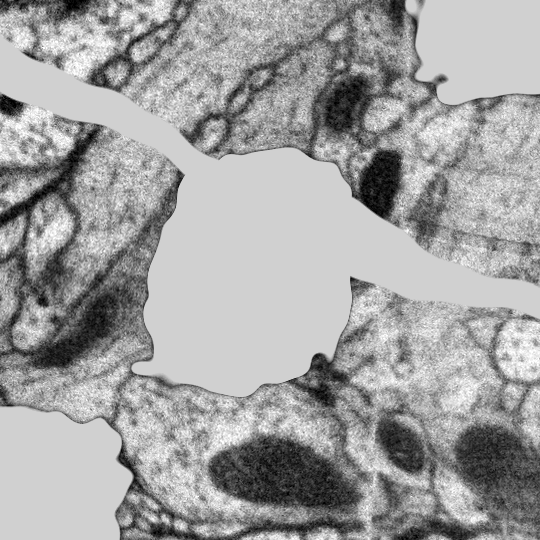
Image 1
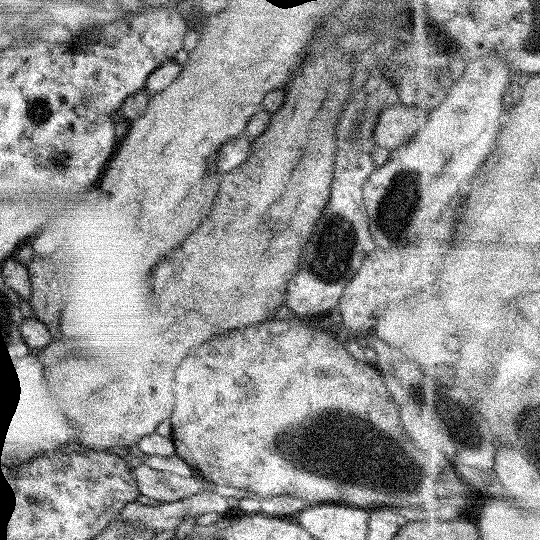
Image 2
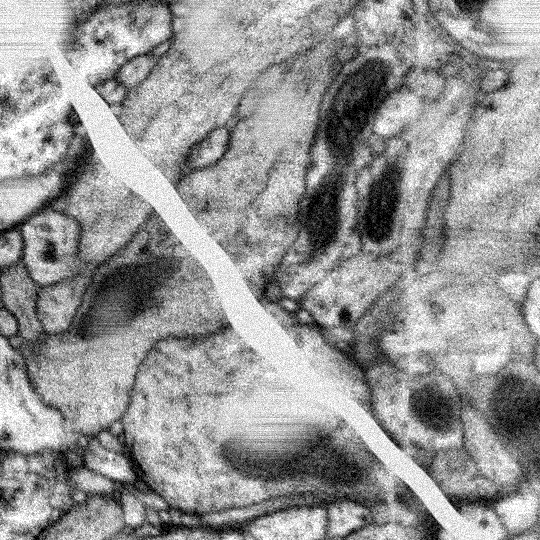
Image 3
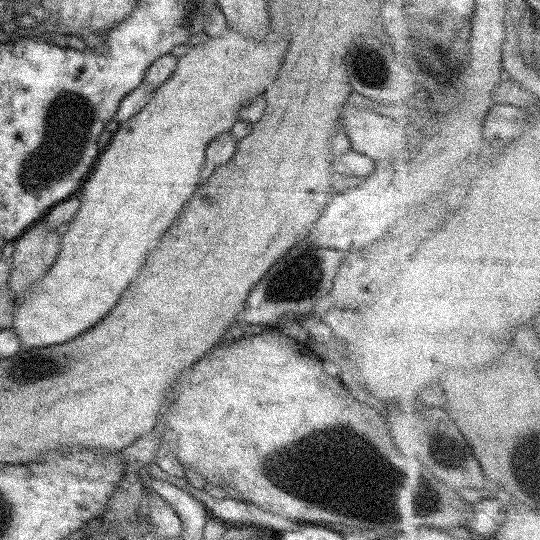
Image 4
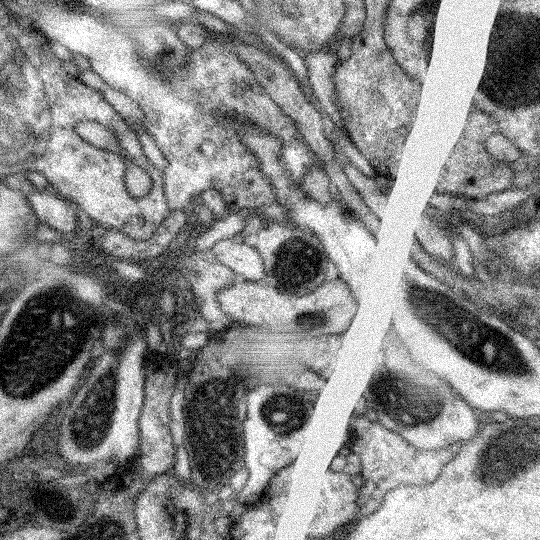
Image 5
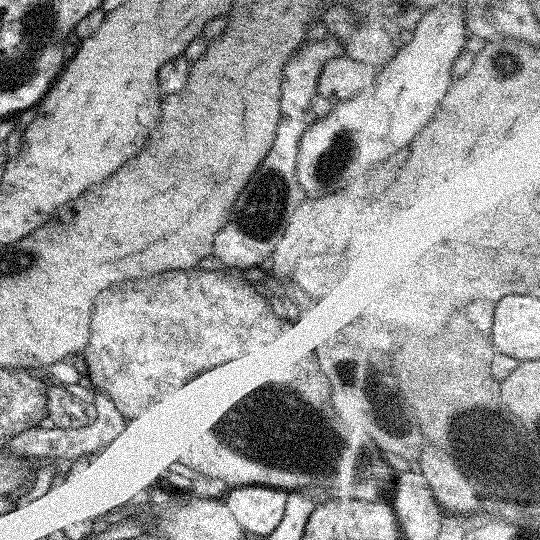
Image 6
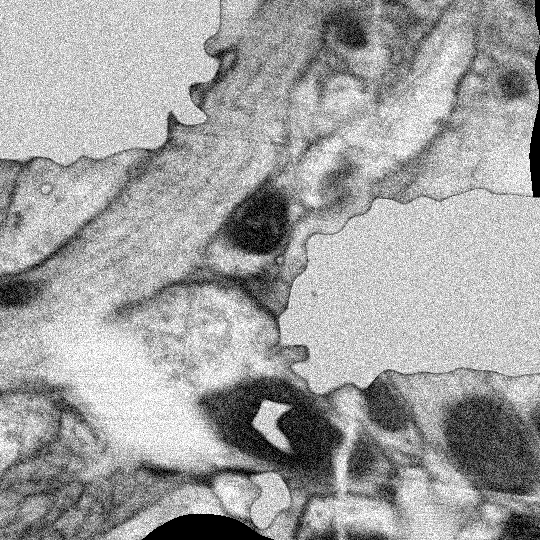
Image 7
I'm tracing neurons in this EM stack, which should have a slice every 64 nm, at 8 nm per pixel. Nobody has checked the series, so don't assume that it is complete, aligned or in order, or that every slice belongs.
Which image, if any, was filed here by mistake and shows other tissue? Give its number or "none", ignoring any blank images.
5

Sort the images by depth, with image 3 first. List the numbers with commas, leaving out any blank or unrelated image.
3, 1, 2, 6, 7, 4

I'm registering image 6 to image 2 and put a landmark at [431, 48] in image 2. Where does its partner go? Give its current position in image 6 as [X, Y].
[385, 7]

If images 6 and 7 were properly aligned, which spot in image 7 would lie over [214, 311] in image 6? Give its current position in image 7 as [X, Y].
[216, 324]

